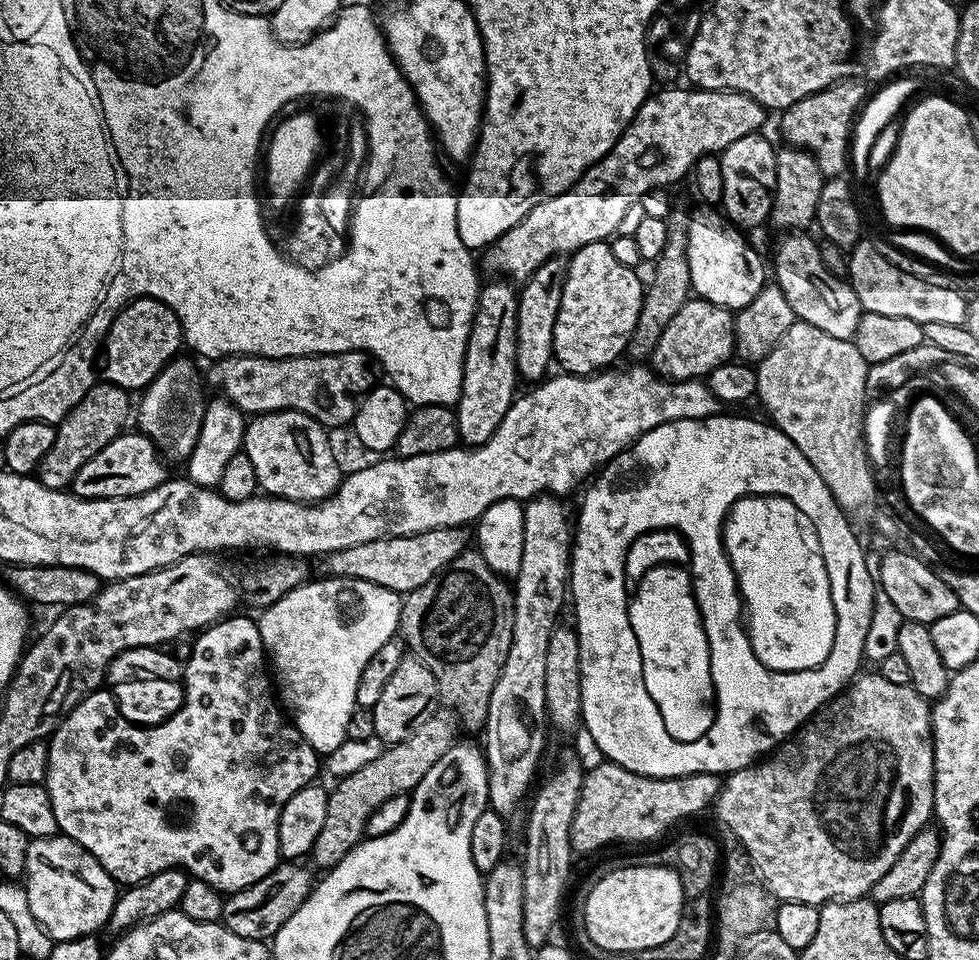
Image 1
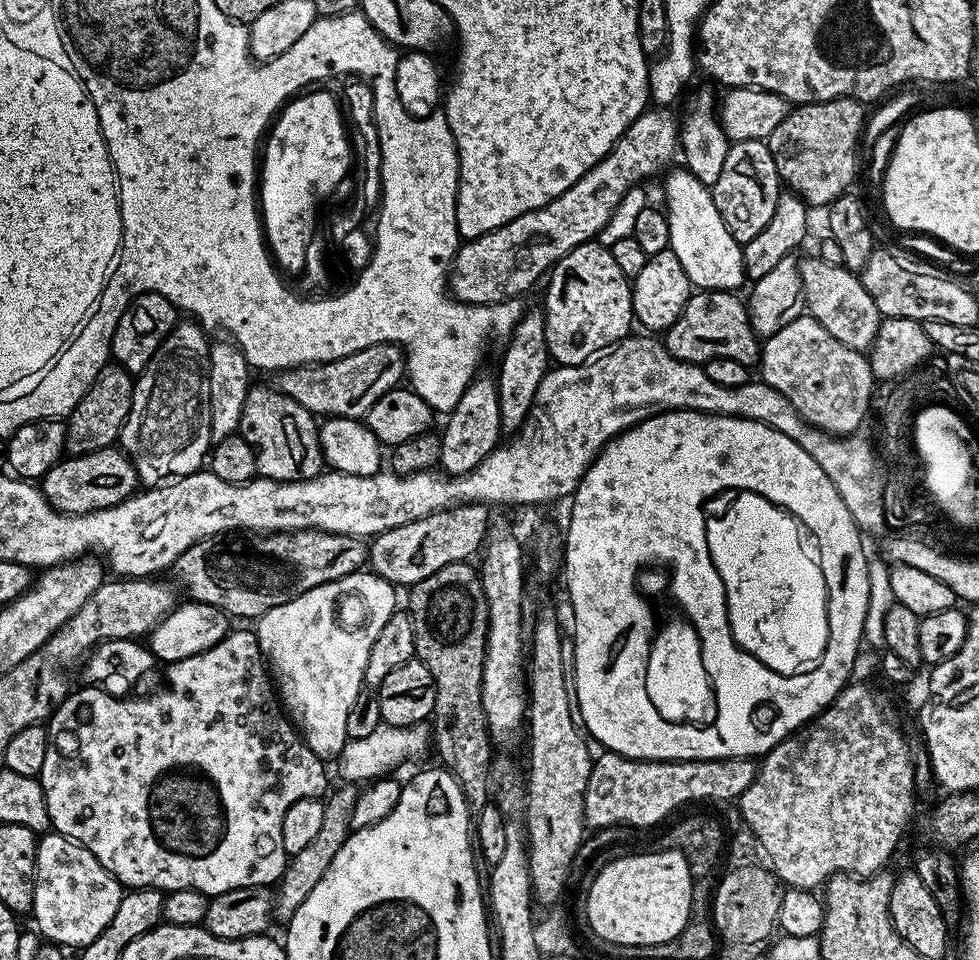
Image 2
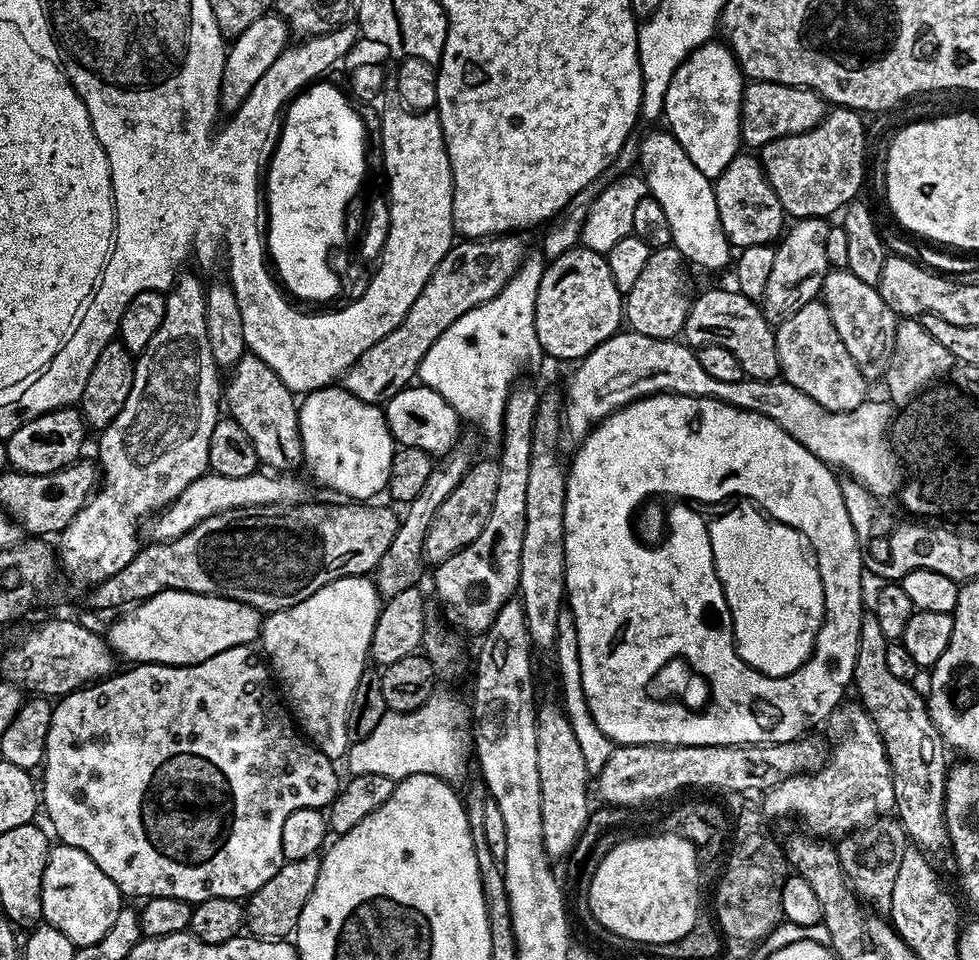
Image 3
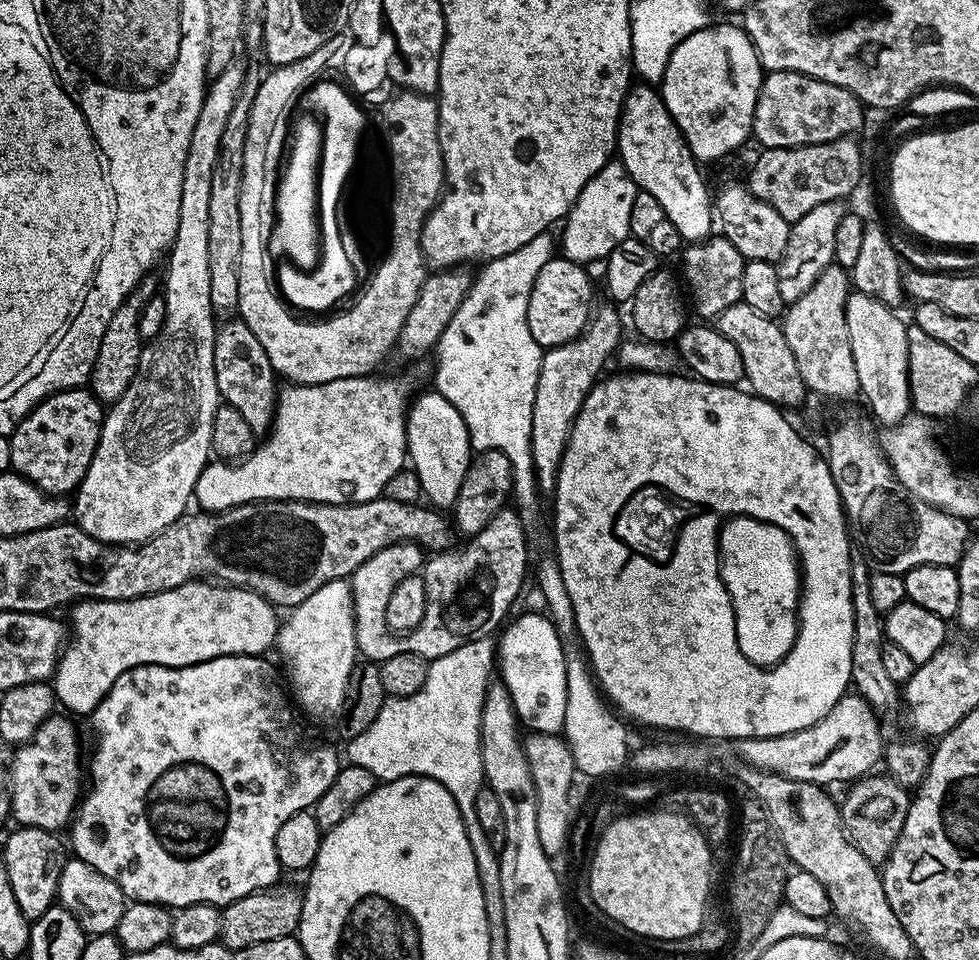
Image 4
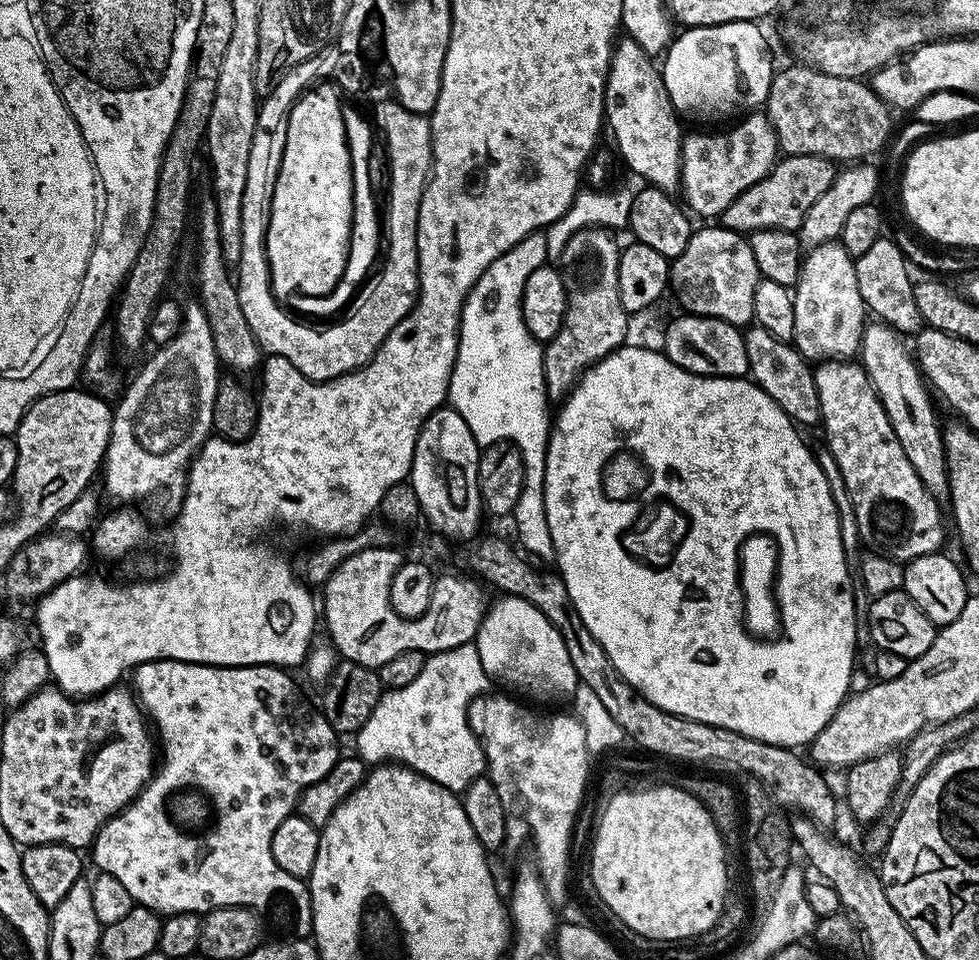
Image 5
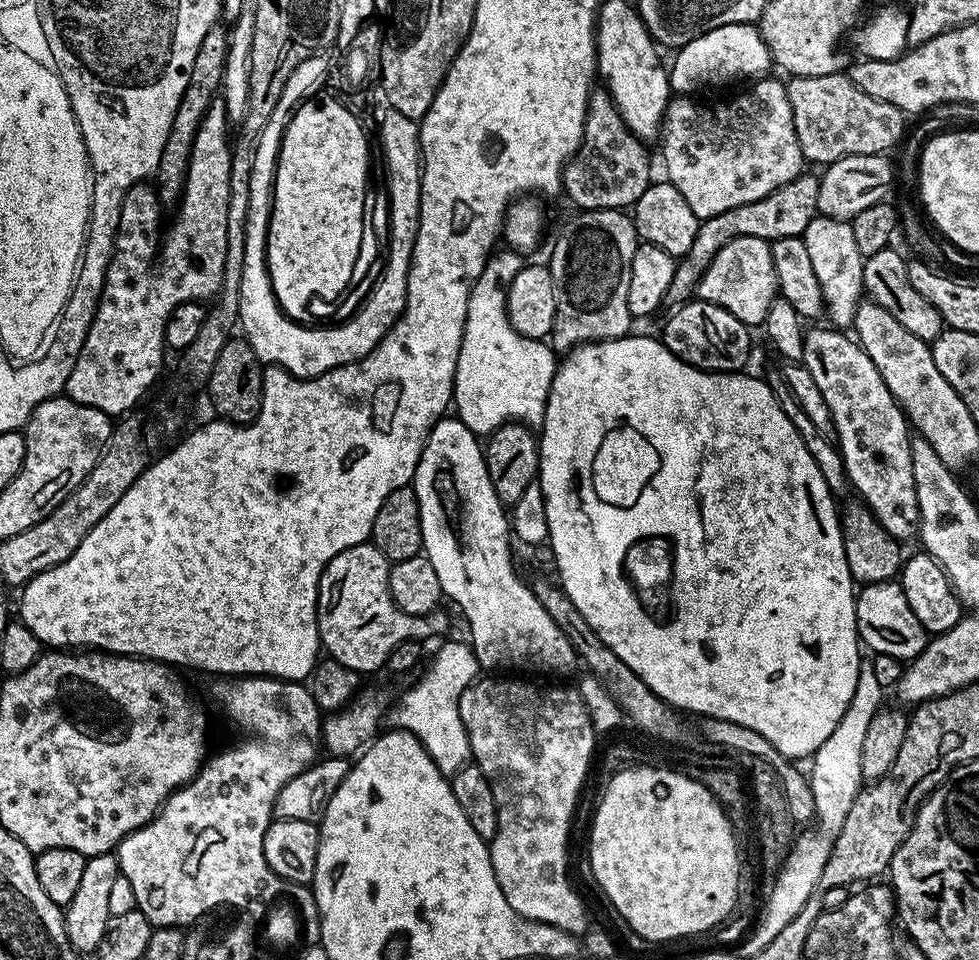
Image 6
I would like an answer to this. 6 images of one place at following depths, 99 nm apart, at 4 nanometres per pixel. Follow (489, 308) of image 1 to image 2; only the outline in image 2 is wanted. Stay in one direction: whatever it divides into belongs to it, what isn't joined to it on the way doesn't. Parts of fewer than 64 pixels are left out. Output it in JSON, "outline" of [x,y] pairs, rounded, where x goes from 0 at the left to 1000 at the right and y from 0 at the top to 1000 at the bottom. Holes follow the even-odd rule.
{"outline":[[[483,395],[478,401],[465,427],[457,430],[458,443],[455,444],[454,450],[448,451],[451,460],[448,486],[460,496],[474,496],[487,488],[513,458],[511,406],[508,397],[490,395]]]}

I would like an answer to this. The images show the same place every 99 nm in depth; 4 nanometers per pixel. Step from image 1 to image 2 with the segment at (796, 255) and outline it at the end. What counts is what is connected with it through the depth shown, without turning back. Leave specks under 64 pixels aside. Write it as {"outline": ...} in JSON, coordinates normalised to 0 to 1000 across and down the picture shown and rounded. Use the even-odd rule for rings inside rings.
{"outline":[[[837,269],[820,272],[817,284],[824,328],[840,335],[840,340],[844,340],[844,344],[848,344],[856,356],[868,360],[873,367],[890,364],[901,330],[897,319],[893,319],[893,310],[885,306],[877,286],[867,283],[861,275],[849,275]]]}

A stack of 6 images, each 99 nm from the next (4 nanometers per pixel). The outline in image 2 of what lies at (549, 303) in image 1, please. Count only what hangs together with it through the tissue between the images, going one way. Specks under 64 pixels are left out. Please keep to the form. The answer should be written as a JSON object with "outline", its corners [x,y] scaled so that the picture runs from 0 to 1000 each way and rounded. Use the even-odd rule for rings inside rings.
{"outline":[[[555,320],[543,321],[524,342],[523,351],[515,363],[515,372],[511,375],[511,444],[516,451],[526,452],[531,449],[539,428],[543,426],[545,415],[550,410],[550,402],[554,402],[554,394],[562,382],[560,357],[558,356],[558,331]]]}

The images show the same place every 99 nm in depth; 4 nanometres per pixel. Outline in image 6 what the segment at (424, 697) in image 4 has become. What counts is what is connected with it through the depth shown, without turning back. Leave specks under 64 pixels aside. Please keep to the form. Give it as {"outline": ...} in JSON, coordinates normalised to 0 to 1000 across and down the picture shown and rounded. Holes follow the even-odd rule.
{"outline":[[[458,669],[442,685],[439,694],[436,696],[433,704],[426,710],[425,715],[419,718],[409,729],[404,736],[399,736],[395,745],[395,753],[403,759],[423,764],[431,773],[433,780],[443,790],[444,796],[449,804],[461,808],[467,804],[472,797],[476,796],[481,789],[481,779],[479,769],[472,756],[470,729],[471,724],[481,714],[490,702],[490,695],[487,690],[486,679],[483,678],[479,670]]]}

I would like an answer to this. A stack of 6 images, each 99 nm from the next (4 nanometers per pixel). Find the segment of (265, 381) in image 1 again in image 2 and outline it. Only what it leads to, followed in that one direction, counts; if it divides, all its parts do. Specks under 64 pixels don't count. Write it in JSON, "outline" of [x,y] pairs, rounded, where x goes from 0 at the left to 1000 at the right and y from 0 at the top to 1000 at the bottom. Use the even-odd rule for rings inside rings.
{"outline":[[[383,358],[374,365],[353,369],[331,379],[311,379],[306,383],[291,383],[281,393],[281,403],[300,415],[304,423],[313,423],[324,435],[348,433],[359,438],[375,434],[377,427],[399,404],[415,392],[415,372],[407,358]]]}

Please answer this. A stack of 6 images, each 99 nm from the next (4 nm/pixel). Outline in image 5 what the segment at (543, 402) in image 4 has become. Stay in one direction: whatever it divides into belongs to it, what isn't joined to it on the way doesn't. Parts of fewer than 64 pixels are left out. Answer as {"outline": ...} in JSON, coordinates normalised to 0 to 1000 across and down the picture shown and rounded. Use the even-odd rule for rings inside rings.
{"outline":[[[620,238],[590,240],[574,260],[570,282],[576,292],[580,318],[570,348],[555,359],[554,385],[561,418],[575,419],[592,393],[637,358],[642,325],[631,310],[631,269],[634,255]]]}

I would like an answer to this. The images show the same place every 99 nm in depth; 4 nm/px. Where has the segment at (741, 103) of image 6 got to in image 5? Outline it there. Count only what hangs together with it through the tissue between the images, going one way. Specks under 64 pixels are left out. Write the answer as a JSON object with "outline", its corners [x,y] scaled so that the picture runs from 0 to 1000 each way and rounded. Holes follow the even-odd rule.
{"outline":[[[769,115],[753,124],[748,131],[745,138],[731,138],[728,142],[723,138],[707,138],[696,145],[695,190],[699,200],[698,211],[715,225],[734,226],[742,215],[754,206],[754,202],[778,190],[778,185],[782,185],[782,181],[787,181],[793,172],[793,136],[779,116]]]}

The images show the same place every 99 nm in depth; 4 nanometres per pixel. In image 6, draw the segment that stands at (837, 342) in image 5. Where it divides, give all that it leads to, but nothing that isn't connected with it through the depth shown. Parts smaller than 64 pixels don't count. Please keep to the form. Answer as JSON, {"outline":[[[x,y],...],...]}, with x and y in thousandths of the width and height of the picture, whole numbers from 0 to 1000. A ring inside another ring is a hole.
{"outline":[[[835,223],[821,241],[823,260],[827,264],[827,277],[831,277],[831,290],[836,290],[844,329],[855,343],[862,344],[873,334],[874,320],[880,315],[883,304],[883,273],[872,253],[872,240],[865,229],[851,229]]]}

